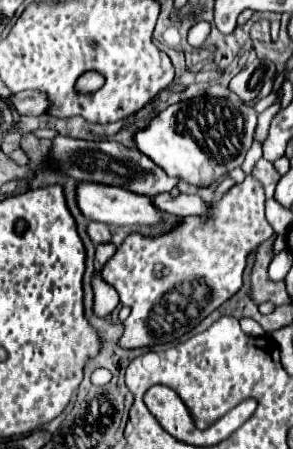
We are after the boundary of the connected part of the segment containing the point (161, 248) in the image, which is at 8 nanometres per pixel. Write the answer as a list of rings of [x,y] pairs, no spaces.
[[[249,174],[241,184],[235,184],[235,186],[233,186],[227,194],[223,194],[219,200],[211,202],[211,204],[209,204],[209,212],[211,212],[211,214],[205,216],[205,218],[201,218],[201,216],[187,216],[187,218],[181,220],[181,224],[179,224],[177,228],[173,228],[173,230],[169,230],[169,232],[161,234],[161,236],[141,236],[139,232],[131,232],[131,234],[125,238],[125,242],[119,246],[117,254],[105,264],[105,268],[103,268],[103,280],[105,280],[107,284],[111,284],[111,286],[117,290],[121,306],[129,306],[129,308],[131,308],[129,317],[123,322],[124,332],[119,339],[119,345],[122,348],[136,349],[143,348],[143,346],[155,346],[155,344],[171,342],[169,338],[173,338],[173,336],[175,336],[175,338],[181,338],[183,334],[187,334],[195,324],[199,324],[199,322],[201,322],[203,318],[207,318],[213,310],[217,310],[221,302],[227,302],[235,292],[239,291],[241,284],[243,284],[243,270],[245,270],[245,266],[247,266],[247,256],[251,254],[253,248],[257,248],[261,242],[265,242],[265,240],[269,240],[269,238],[273,236],[273,228],[271,228],[271,224],[265,220],[265,194],[263,194],[263,186],[261,186],[261,182],[255,180],[251,174]]]

